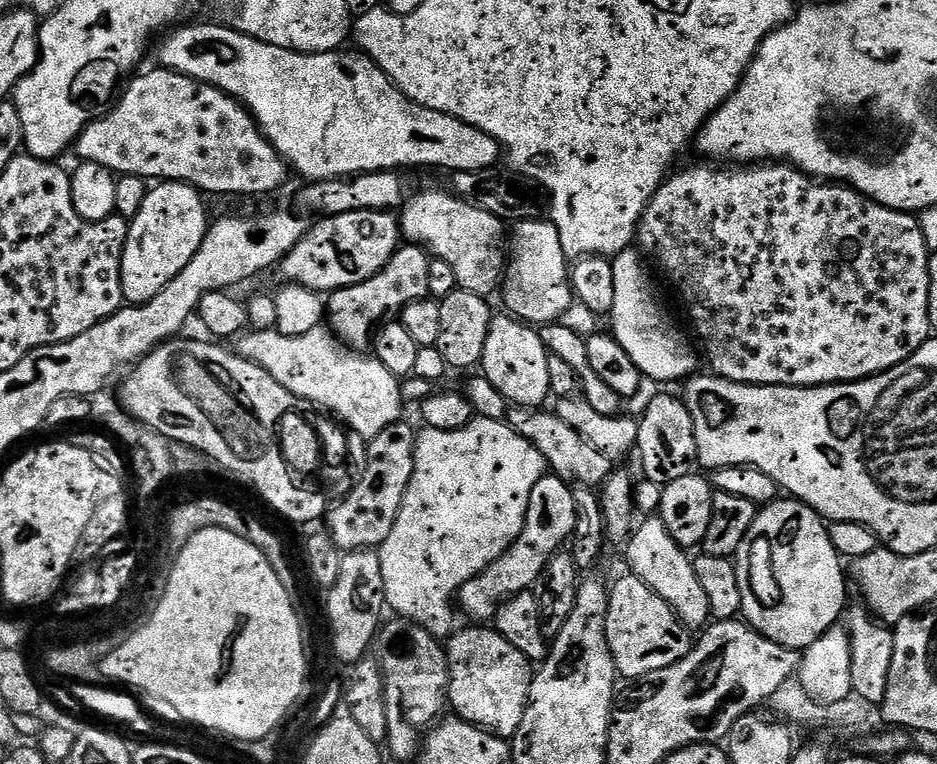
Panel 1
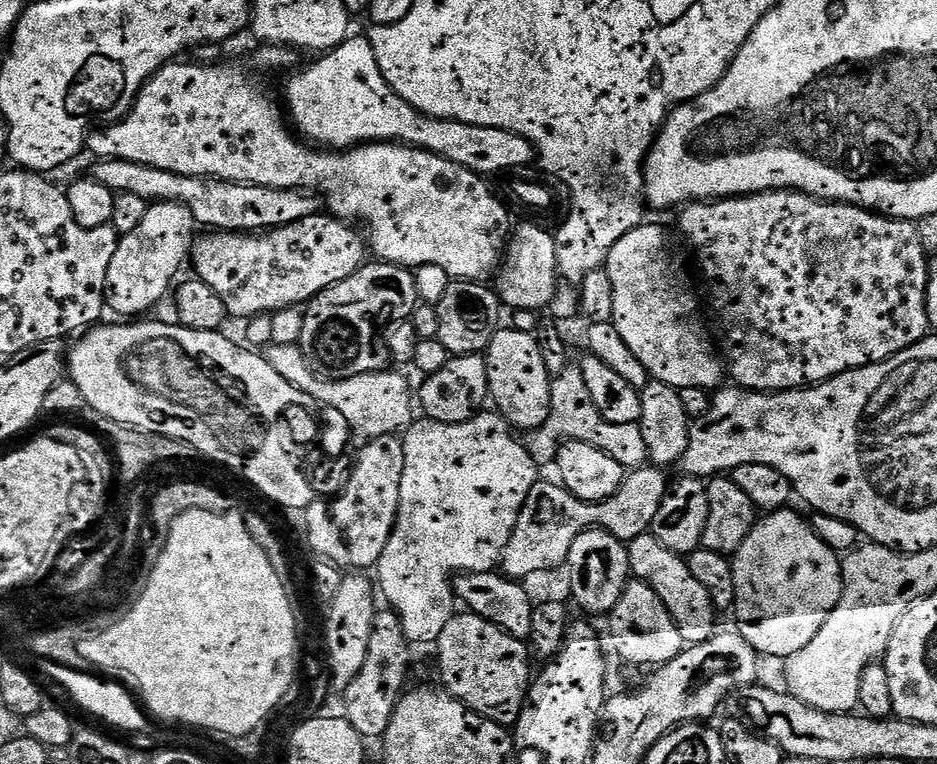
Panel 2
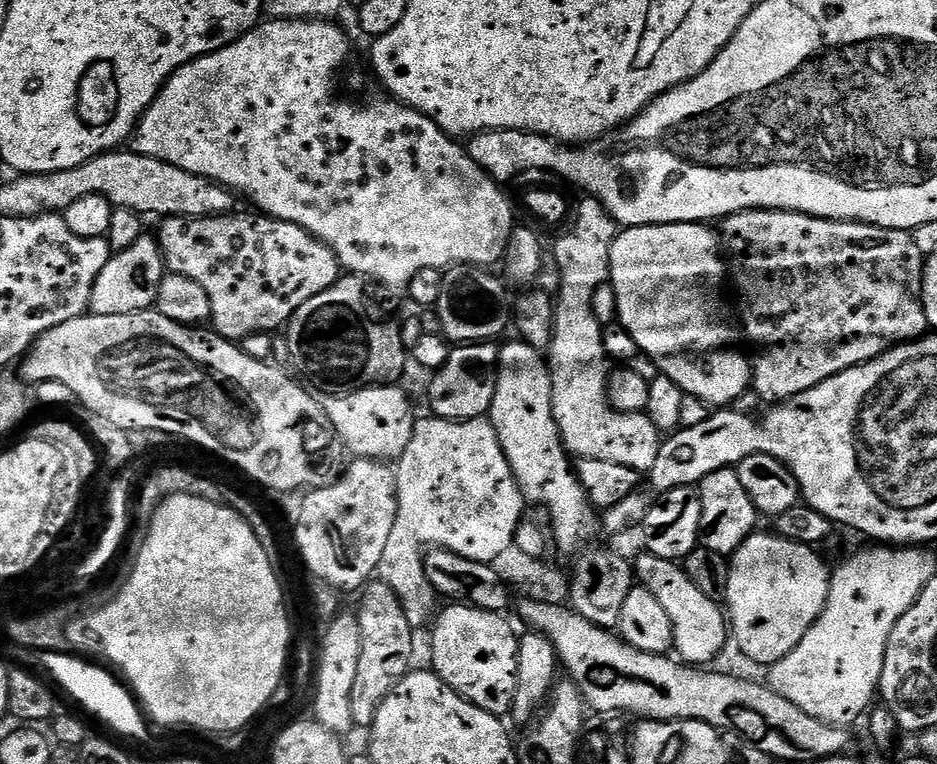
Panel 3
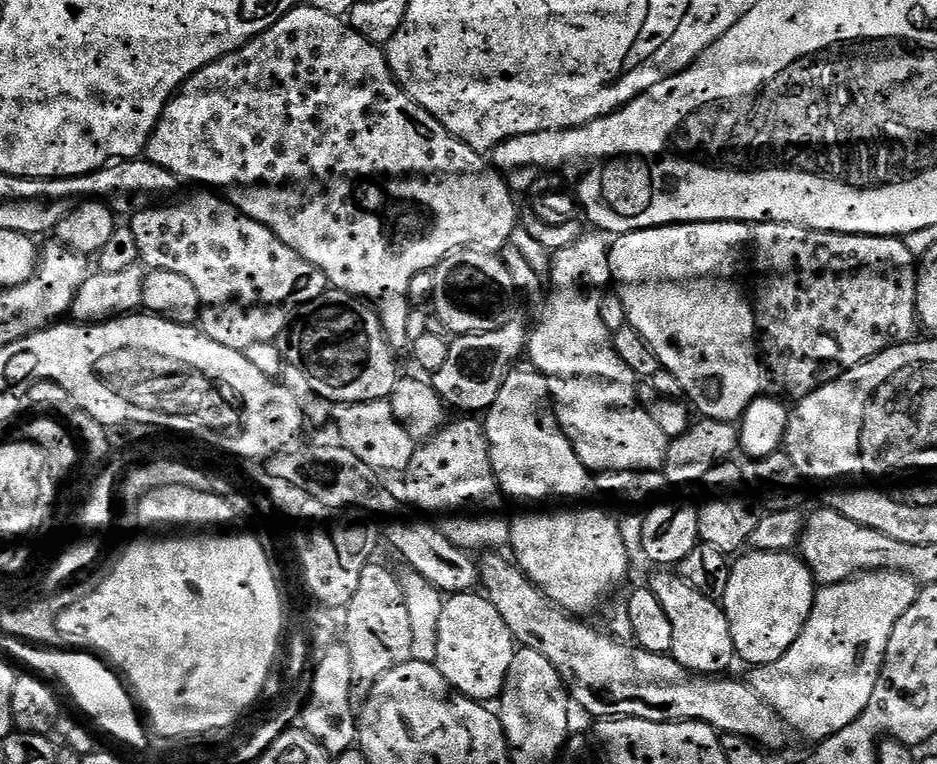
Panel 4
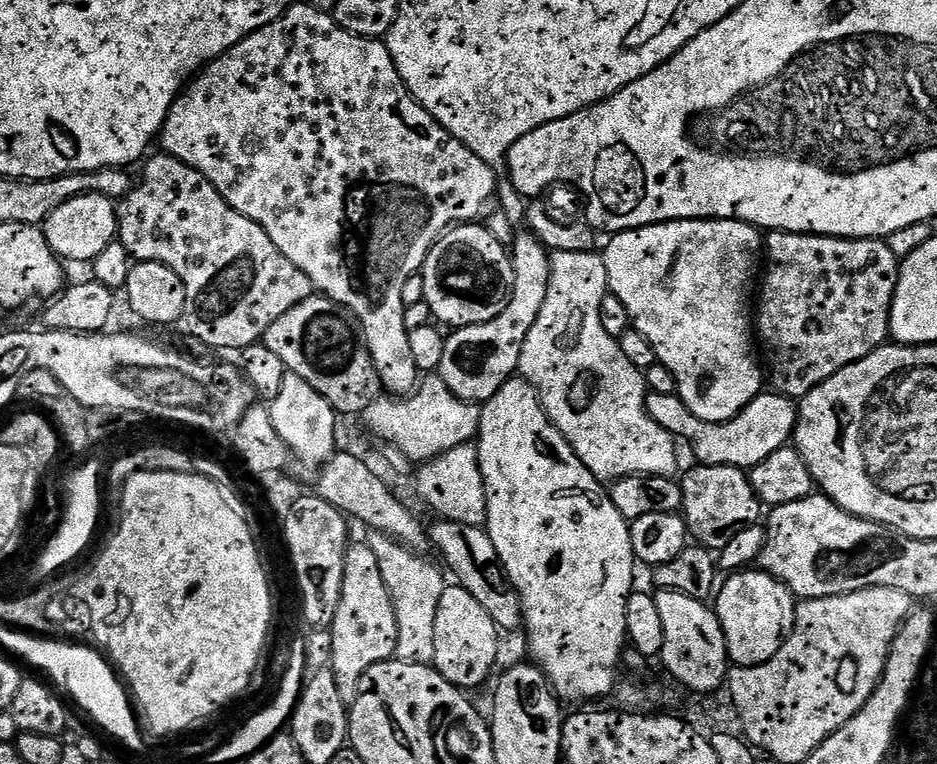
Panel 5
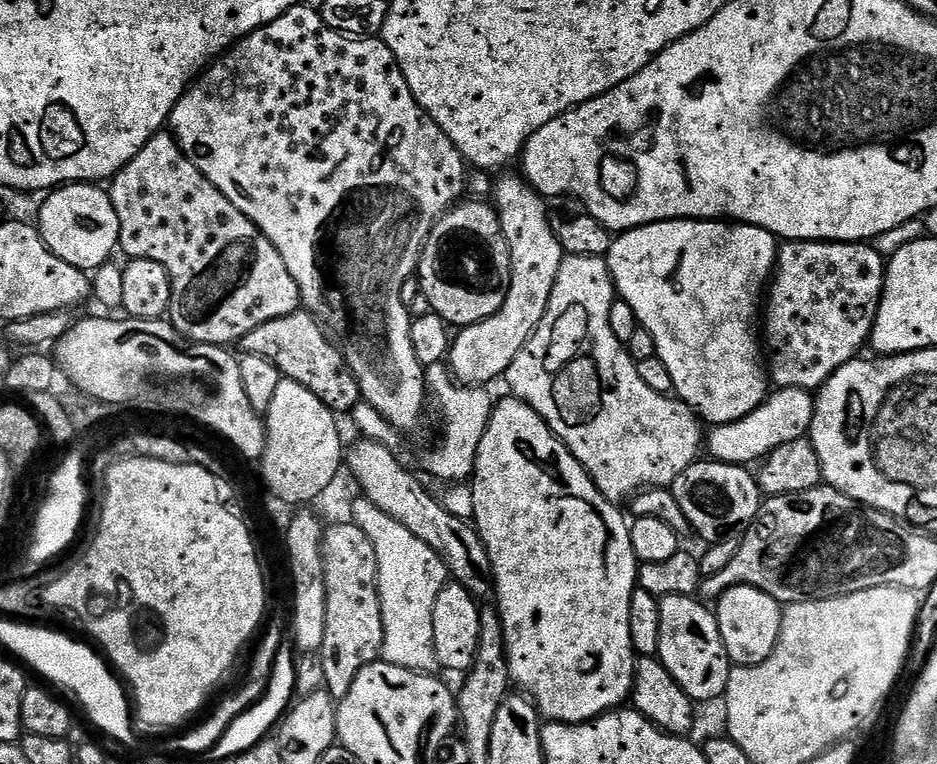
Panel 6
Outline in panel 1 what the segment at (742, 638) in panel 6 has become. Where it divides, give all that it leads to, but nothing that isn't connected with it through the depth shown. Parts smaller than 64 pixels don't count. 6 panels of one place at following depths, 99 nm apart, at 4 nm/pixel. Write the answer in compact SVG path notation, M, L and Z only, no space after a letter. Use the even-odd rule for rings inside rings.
M777 498L757 511L754 526L750 526L746 538L742 538L742 546L738 546L734 557L738 590L742 590L740 610L746 623L758 634L770 638L770 642L803 650L837 627L839 620L836 619L845 615L849 603L848 584L840 565L842 557L832 545L828 529L824 517L810 505L795 498Z

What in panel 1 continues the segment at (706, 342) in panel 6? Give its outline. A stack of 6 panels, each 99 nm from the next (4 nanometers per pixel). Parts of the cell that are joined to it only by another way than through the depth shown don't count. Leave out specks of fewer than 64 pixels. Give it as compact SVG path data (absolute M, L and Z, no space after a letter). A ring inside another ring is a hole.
M636 250L619 252L611 257L614 270L614 306L610 313L611 335L634 358L641 377L652 380L680 380L684 382L697 371L697 349L688 345L680 328L668 317L662 301L656 297L652 276L644 269L641 253ZM696 351L696 352L695 352ZM696 368L696 369L695 369Z

